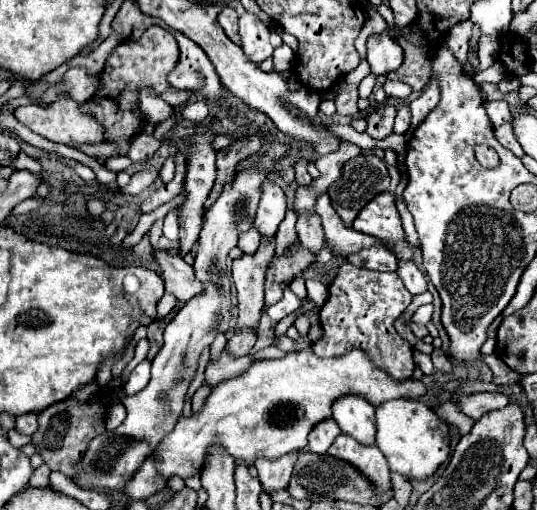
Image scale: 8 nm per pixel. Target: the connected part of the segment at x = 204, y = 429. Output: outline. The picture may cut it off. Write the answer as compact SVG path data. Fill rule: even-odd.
M304 348L300 352L288 352L284 358L278 358L278 360L254 360L252 366L244 370L244 374L240 374L240 378L230 378L230 380L220 382L220 386L214 386L204 406L200 408L200 412L190 414L190 416L180 416L174 430L162 438L160 446L150 456L158 460L156 472L166 482L172 476L186 480L194 476L196 472L202 472L208 448L214 444L224 446L236 464L242 462L248 468L258 458L276 460L288 452L306 448L310 430L318 422L332 418L332 402L336 398L342 398L344 394L364 396L372 406L380 406L382 402L396 400L396 398L416 400L422 394L426 394L426 386L422 380L412 380L412 378L394 380L382 368L374 366L374 362L368 360L368 356L362 350L350 350L334 358L318 358L310 348Z

